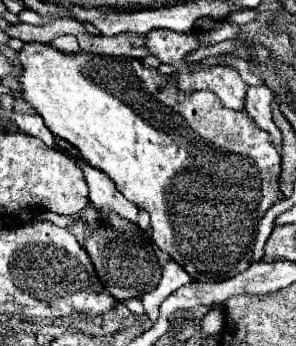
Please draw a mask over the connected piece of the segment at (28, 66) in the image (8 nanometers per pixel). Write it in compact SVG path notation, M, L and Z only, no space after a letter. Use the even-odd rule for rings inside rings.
M30 41L30 43L24 43L22 51L18 53L18 61L22 67L22 73L18 75L18 83L22 85L22 91L20 91L22 99L36 109L36 113L44 119L44 125L56 137L74 145L80 151L82 159L88 165L106 173L114 181L116 189L126 199L130 199L138 209L148 211L150 227L152 227L152 241L164 253L168 253L170 259L174 259L194 281L202 281L202 283L224 281L224 279L230 279L230 277L234 277L250 267L252 247L254 247L254 239L258 233L258 221L280 199L280 189L278 189L280 153L276 151L270 135L266 131L262 131L260 127L256 127L254 119L250 119L250 115L246 115L246 111L226 109L220 103L220 99L210 91L184 93L176 87L176 83L172 83L170 75L162 75L162 73L158 73L158 69L146 67L140 59L134 59L134 57L108 57L108 55L94 55L94 53L86 53L86 51L64 53L52 45Z

